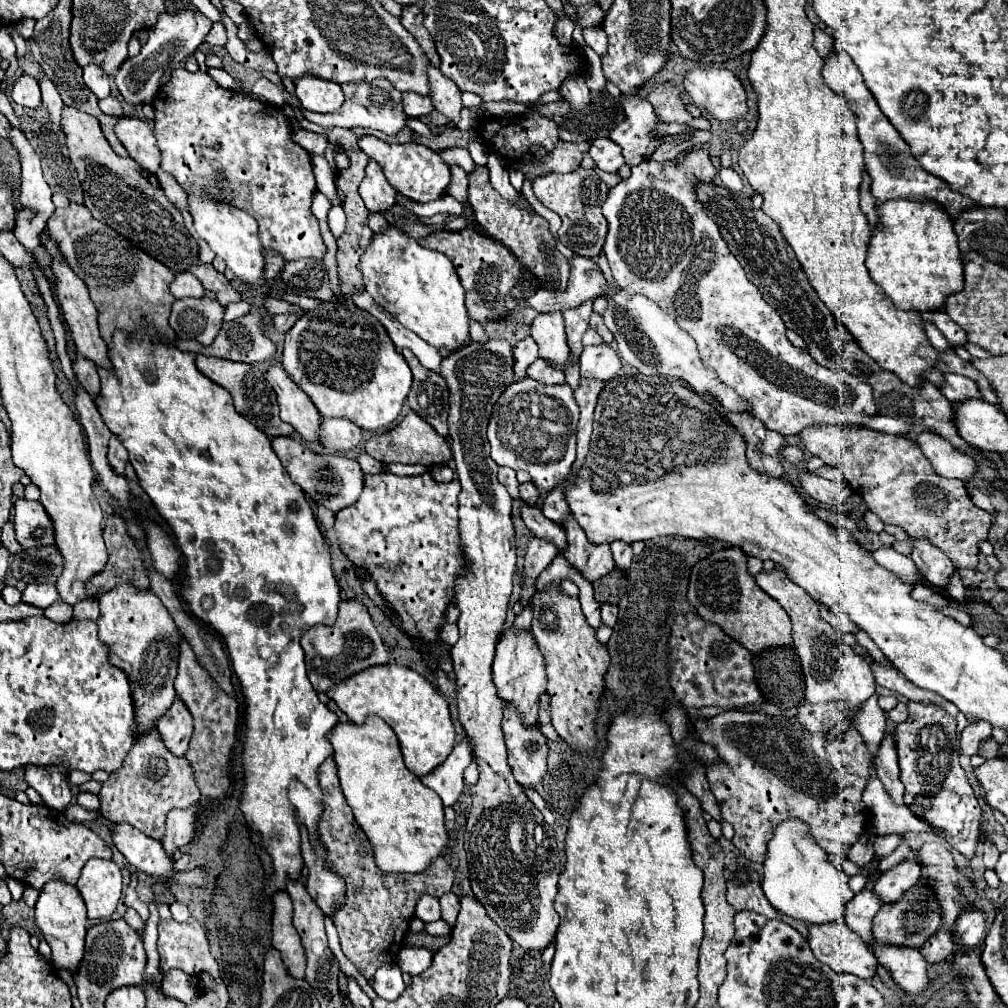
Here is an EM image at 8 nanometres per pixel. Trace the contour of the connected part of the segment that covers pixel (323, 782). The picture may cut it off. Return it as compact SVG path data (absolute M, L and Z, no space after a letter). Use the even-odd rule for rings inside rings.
M327 757L319 767L319 785L323 791L323 813L319 819L319 835L327 847L329 867L345 879L345 901L335 909L333 921L341 939L341 949L347 959L363 973L369 985L373 985L375 971L385 963L397 963L397 953L403 949L403 937L409 929L409 921L415 913L415 905L421 895L440 897L451 891L455 883L455 873L443 857L433 861L431 869L417 873L415 883L409 875L393 877L381 873L373 859L373 847L365 837L365 831L357 825L353 809L347 805L347 799L339 785L337 765L333 757Z

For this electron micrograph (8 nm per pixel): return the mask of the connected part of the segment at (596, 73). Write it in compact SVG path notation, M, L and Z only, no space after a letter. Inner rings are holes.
M589 49L589 51L583 51L583 53L585 53L587 61L591 63L591 69L589 69L587 77L585 77L585 83L587 83L589 91L593 91L593 93L599 95L599 93L605 91L605 85L607 85L607 79L605 79L605 75L601 73L601 61L599 61L599 55L593 55L591 49Z

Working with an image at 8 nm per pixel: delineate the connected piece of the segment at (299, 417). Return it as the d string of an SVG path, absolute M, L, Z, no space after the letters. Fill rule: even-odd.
M279 363L269 367L267 381L277 393L281 419L289 423L301 435L303 441L321 445L321 415L317 413L317 407L313 407L309 397L297 385L293 385L291 377L285 373L285 369L281 369Z

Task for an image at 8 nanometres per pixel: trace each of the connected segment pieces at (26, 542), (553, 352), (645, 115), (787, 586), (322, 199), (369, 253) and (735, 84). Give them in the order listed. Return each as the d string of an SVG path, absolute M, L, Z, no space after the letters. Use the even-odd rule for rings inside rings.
M15 501L15 535L23 549L53 545L55 529L49 513L39 501Z
M561 311L541 313L531 323L531 337L539 345L539 357L553 363L553 367L561 367L569 357L563 325Z
M637 93L637 97L623 97L625 121L613 129L609 135L621 149L627 165L637 165L651 157L651 153L659 147L661 137L653 133L659 117L653 105Z
M759 571L755 575L757 585L771 595L791 617L793 621L793 641L797 655L801 657L803 673L805 673L805 697L809 703L829 703L829 701L843 701L847 703L847 719L853 723L857 713L861 711L863 703L875 693L875 679L869 663L857 655L849 645L839 641L839 633L819 617L817 603L795 585L785 571Z
M317 191L315 197L313 197L313 215L315 215L319 221L327 223L327 213L329 213L329 209L331 209L329 199Z
M389 223L387 229L375 233L371 243L367 245L359 269L363 273L365 291L387 309L403 327L415 331L421 339L431 343L433 347L449 347L451 351L459 349L459 345L469 343L469 315L465 309L465 293L459 281L459 275L445 253L437 253L433 249L425 249L417 243L415 237L401 231L397 225Z
M705 65L691 69L683 79L683 91L691 97L693 105L697 105L701 111L705 111L709 117L717 121L739 121L749 113L745 87L739 81L739 75L727 67Z

